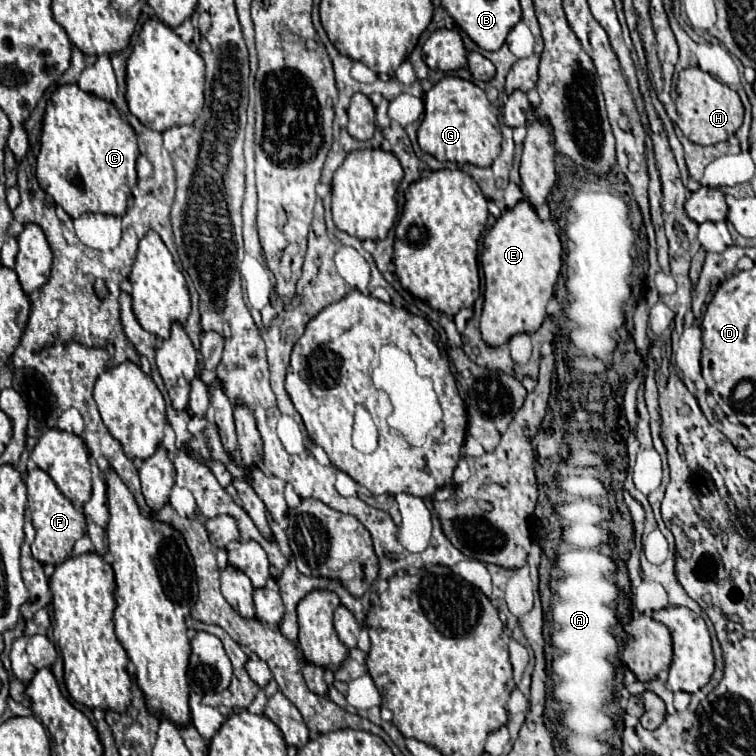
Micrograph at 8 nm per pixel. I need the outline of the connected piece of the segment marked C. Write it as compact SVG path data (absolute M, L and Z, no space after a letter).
M65 84L53 92L43 120L41 152L37 156L37 180L41 188L49 196L53 196L53 200L71 218L79 218L85 212L123 216L127 212L127 200L133 188L137 186L137 168L135 168L137 156L139 156L137 134L119 116L117 108L111 102L83 92L77 84Z

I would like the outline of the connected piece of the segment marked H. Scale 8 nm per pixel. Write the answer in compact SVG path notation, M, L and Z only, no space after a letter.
M687 68L679 74L677 82L677 126L695 144L719 144L729 140L743 124L743 104L735 90L715 80L699 68Z

